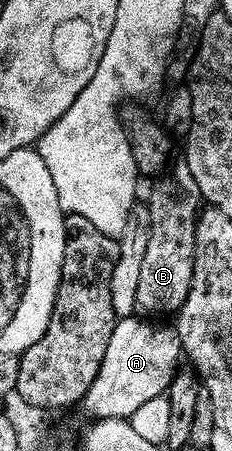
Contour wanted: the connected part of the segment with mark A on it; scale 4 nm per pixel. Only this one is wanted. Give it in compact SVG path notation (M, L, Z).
M132 315L120 317L113 327L113 335L109 335L109 347L105 350L105 359L101 363L101 371L97 371L97 379L89 387L81 402L81 409L88 413L88 418L122 417L129 419L137 407L142 407L149 399L157 399L166 394L171 386L181 362L181 346L179 335L174 328L166 329L163 325L150 325L142 316Z

